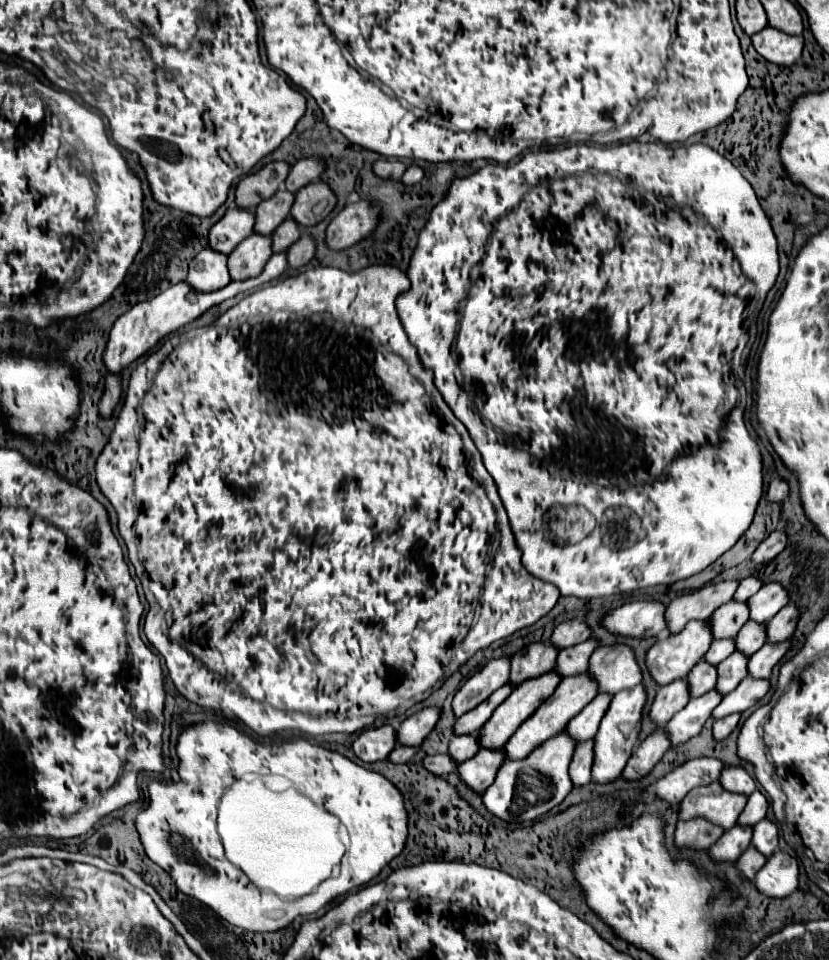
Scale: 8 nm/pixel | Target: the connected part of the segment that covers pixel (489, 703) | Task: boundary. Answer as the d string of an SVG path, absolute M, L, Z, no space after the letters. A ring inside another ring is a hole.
M511 684L495 690L495 694L491 694L485 702L481 702L477 708L473 708L471 712L463 714L461 718L457 718L453 732L455 736L463 736L463 734L477 734L481 730L481 726L491 718L491 714L495 712L495 708L509 696L509 692L513 690Z

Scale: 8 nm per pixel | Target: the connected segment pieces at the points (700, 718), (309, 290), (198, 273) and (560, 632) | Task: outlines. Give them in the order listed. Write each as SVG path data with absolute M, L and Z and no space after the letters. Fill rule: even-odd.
M711 690L701 698L691 698L685 708L681 708L665 726L663 732L669 736L671 746L681 746L693 736L697 736L703 724L709 720L713 708L721 702L721 696Z
M369 266L355 274L347 274L337 268L308 268L295 276L266 284L225 312L225 326L211 326L185 344L175 346L175 350L168 344L164 345L137 366L131 374L111 438L96 460L96 481L115 508L119 535L125 542L137 542L137 556L149 576L149 590L153 594L147 590L145 580L143 588L151 608L145 618L144 633L167 662L175 688L189 702L203 708L231 710L241 722L261 736L269 736L279 730L301 730L311 736L333 732L353 734L361 728L372 727L379 718L395 714L399 704L402 705L397 712L405 713L438 690L446 675L453 674L477 650L511 636L511 632L535 624L555 606L559 598L557 586L543 582L525 570L521 564L521 550L517 548L509 526L501 528L497 524L497 554L491 550L491 538L495 534L495 508L491 502L501 501L496 484L487 472L467 428L455 417L436 388L431 392L431 399L440 414L433 410L425 388L409 374L409 366L399 354L413 352L395 310L397 296L407 292L409 286L407 274L393 266ZM335 310L347 312L343 314L341 324L335 324ZM141 412L145 426L141 436L137 437ZM129 486L133 486L139 506L135 506ZM459 648L467 648L467 658L453 658Z
M203 248L191 262L185 282L199 292L213 292L229 284L227 256L217 254L215 250Z
M569 620L569 622L559 624L553 630L549 642L557 650L563 650L563 648L569 648L569 646L575 646L575 644L581 644L581 642L589 640L589 636L591 636L591 630L587 628L585 622L581 622L581 620Z

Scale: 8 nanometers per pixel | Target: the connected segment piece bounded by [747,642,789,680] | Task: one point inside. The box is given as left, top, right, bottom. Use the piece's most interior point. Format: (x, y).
(760, 665)

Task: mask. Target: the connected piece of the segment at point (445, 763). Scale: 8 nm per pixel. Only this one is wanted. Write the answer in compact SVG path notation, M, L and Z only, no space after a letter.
M443 754L443 756L425 756L421 760L423 768L427 768L431 774L435 776L441 776L445 778L449 772L455 772L457 770L457 764L449 758L449 754Z

